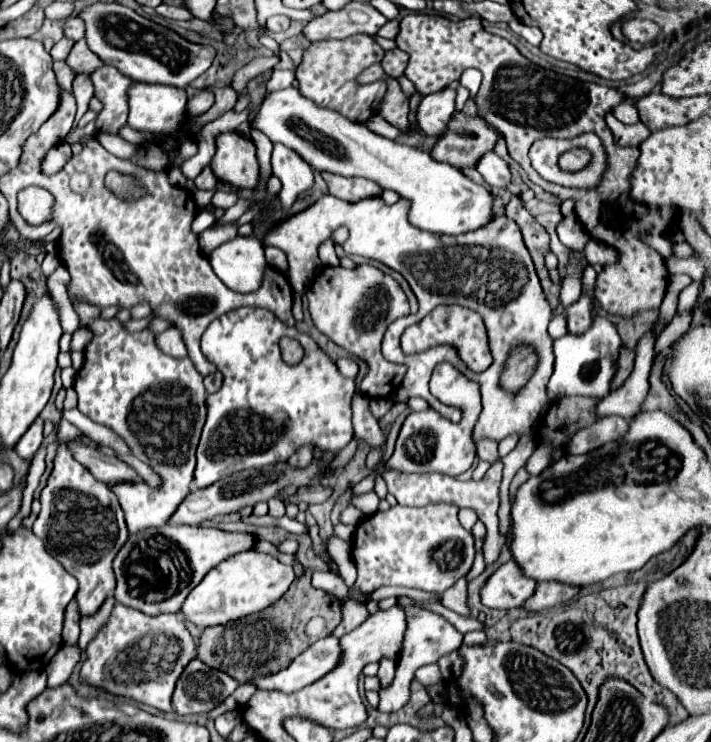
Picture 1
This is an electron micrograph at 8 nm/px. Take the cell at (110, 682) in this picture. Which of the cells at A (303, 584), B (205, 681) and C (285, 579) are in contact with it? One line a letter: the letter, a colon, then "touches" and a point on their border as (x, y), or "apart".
A: touches (196, 648)
B: touches (177, 680)
C: touches (182, 617)

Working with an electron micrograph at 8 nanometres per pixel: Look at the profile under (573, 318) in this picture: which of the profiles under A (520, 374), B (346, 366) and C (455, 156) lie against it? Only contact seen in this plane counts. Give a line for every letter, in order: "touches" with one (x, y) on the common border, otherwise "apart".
A: apart
B: apart
C: apart

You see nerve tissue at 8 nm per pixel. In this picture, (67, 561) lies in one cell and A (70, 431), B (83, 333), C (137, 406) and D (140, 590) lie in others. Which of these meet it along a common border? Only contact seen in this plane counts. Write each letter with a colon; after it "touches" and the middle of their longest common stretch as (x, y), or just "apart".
A: touches (68, 438)
B: apart
C: touches (122, 508)
D: touches (112, 565)

